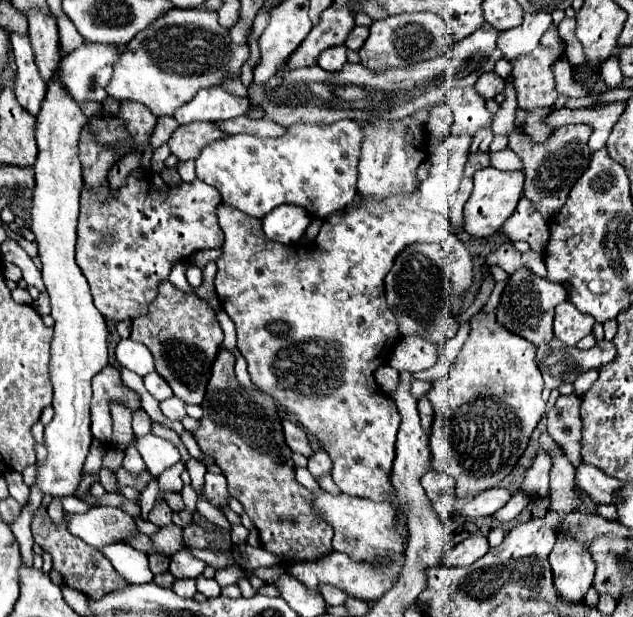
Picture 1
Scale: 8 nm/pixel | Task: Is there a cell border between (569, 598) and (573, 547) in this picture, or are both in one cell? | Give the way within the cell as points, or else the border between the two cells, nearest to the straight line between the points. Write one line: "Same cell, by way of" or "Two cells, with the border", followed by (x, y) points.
Same cell, by way of (571, 573)

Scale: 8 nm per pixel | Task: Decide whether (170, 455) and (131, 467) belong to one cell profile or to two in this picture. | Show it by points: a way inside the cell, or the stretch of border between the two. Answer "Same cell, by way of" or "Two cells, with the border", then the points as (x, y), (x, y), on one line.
Two cells, with the border (136, 439), (138, 452), (140, 452), (142, 458), (144, 459), (144, 462), (146, 463), (147, 471)

